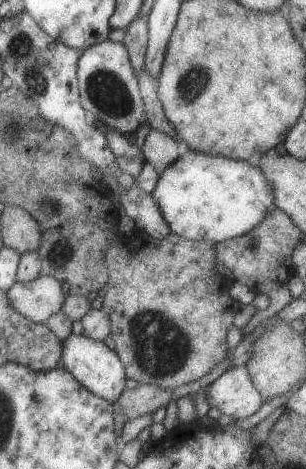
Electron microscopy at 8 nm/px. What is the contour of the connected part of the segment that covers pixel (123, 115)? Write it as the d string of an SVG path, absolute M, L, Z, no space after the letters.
M110 40L82 50L76 67L78 96L88 116L101 121L105 126L119 133L131 133L145 124L145 112L139 93L128 49L121 42Z

